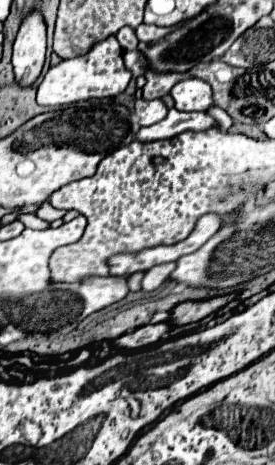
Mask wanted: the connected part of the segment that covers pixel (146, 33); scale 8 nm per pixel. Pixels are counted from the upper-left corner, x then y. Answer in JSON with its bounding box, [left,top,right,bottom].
[135,21,186,43]

